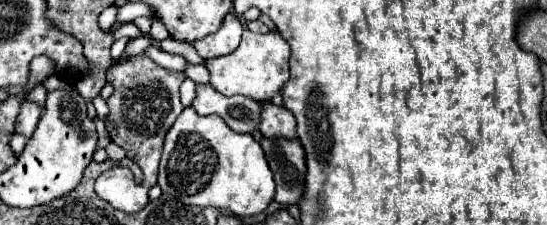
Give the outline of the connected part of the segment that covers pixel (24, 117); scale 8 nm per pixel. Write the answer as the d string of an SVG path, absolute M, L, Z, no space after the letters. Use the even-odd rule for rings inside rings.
M26 101L22 103L22 111L18 115L18 123L16 123L16 133L30 137L38 125L38 119L42 115L42 107L34 101Z

